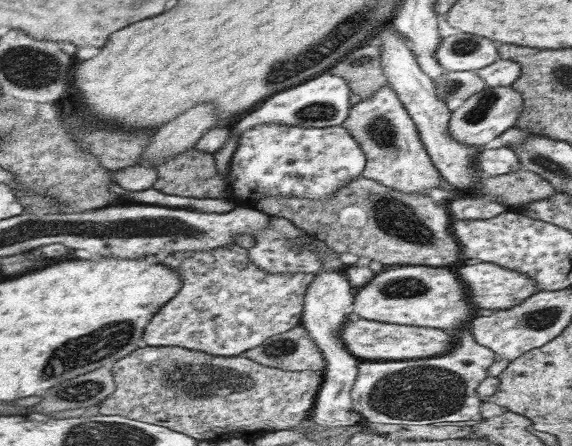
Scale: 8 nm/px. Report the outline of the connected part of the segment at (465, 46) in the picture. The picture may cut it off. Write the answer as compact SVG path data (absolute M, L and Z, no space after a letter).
M460 32L443 38L437 57L444 71L475 72L495 63L499 54L491 41Z

